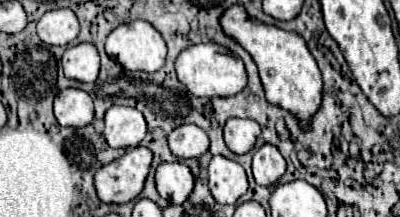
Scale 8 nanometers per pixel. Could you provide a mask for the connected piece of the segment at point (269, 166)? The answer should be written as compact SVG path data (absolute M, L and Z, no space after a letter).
M262 145L252 159L252 173L258 185L274 185L286 173L286 159L274 145Z

